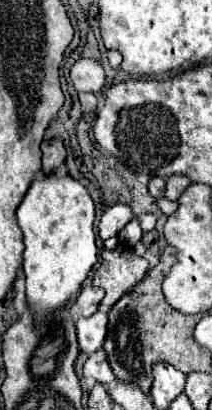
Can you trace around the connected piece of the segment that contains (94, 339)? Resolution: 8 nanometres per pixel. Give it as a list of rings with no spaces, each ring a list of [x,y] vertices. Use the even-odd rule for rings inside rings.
[[[95,312],[89,318],[79,318],[77,320],[79,350],[85,352],[87,356],[99,350],[103,346],[105,332],[107,332],[107,314],[105,312]]]

